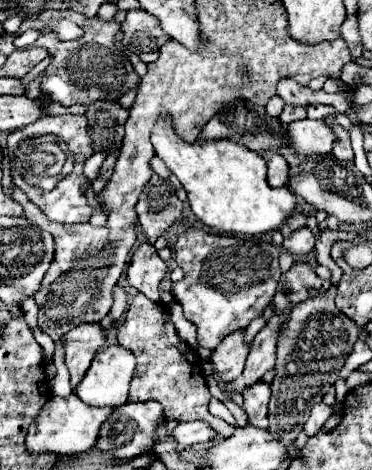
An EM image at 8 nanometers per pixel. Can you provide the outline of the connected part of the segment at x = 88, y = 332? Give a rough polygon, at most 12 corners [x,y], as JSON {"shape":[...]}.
{"shape":[[79,324],[61,338],[75,388],[105,344],[99,324]]}

